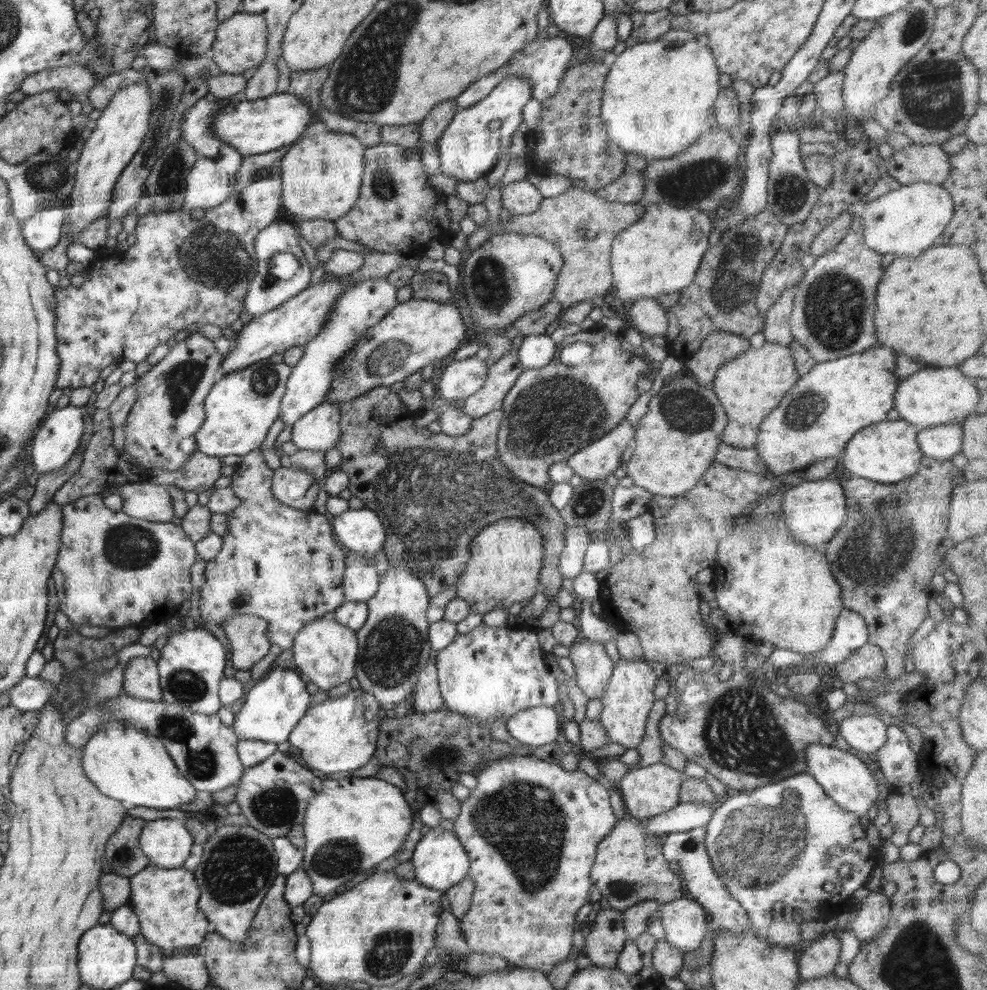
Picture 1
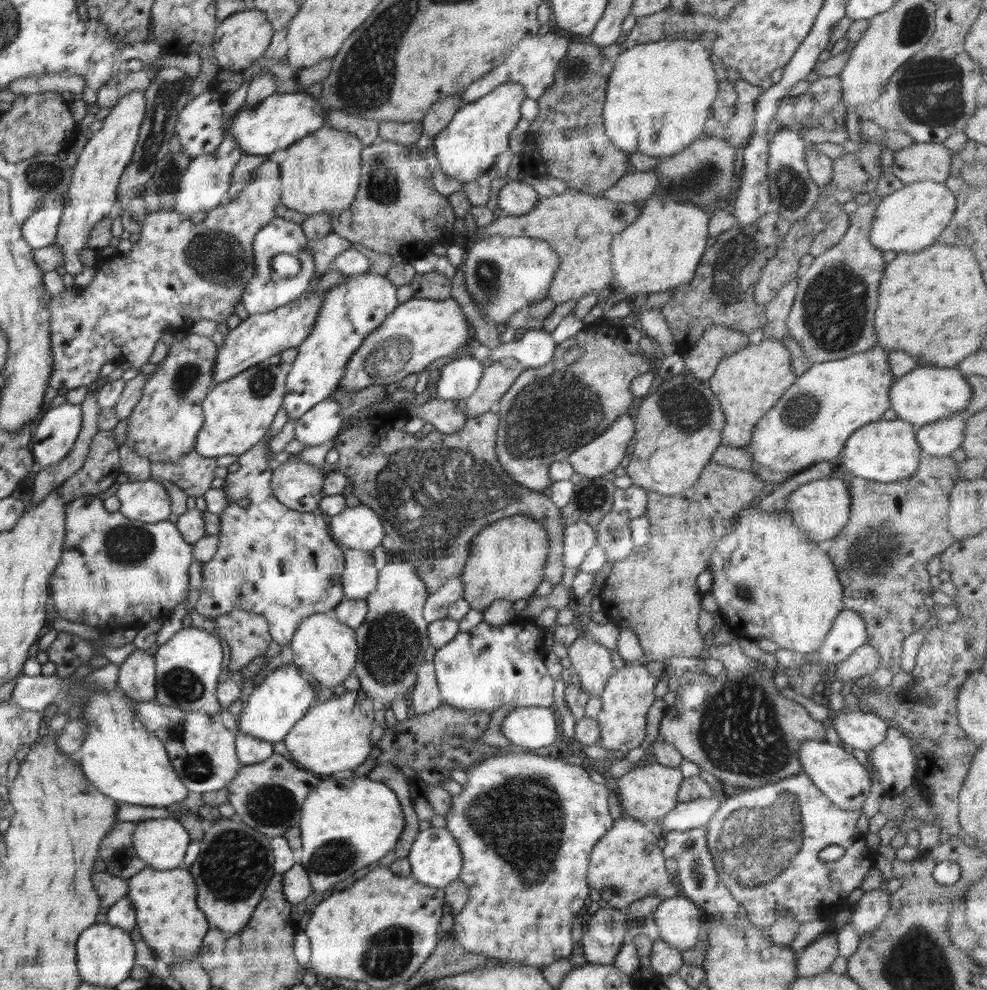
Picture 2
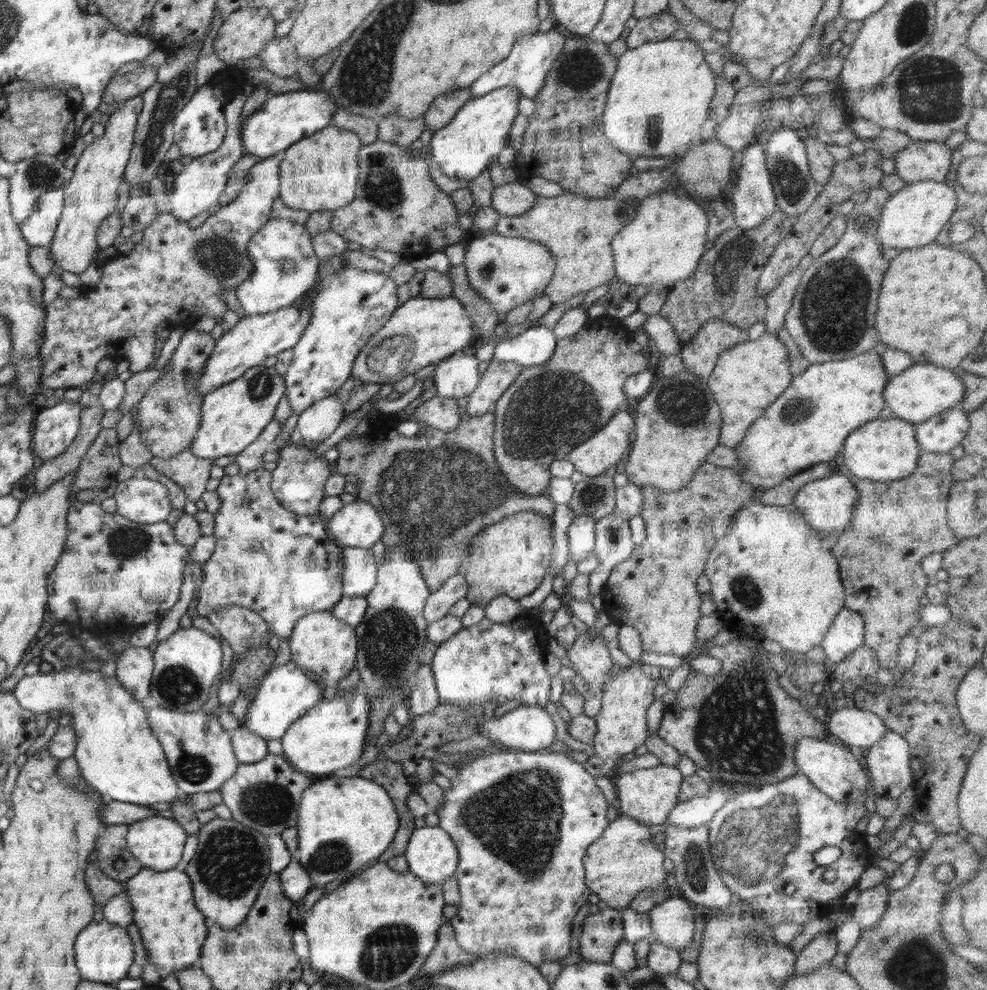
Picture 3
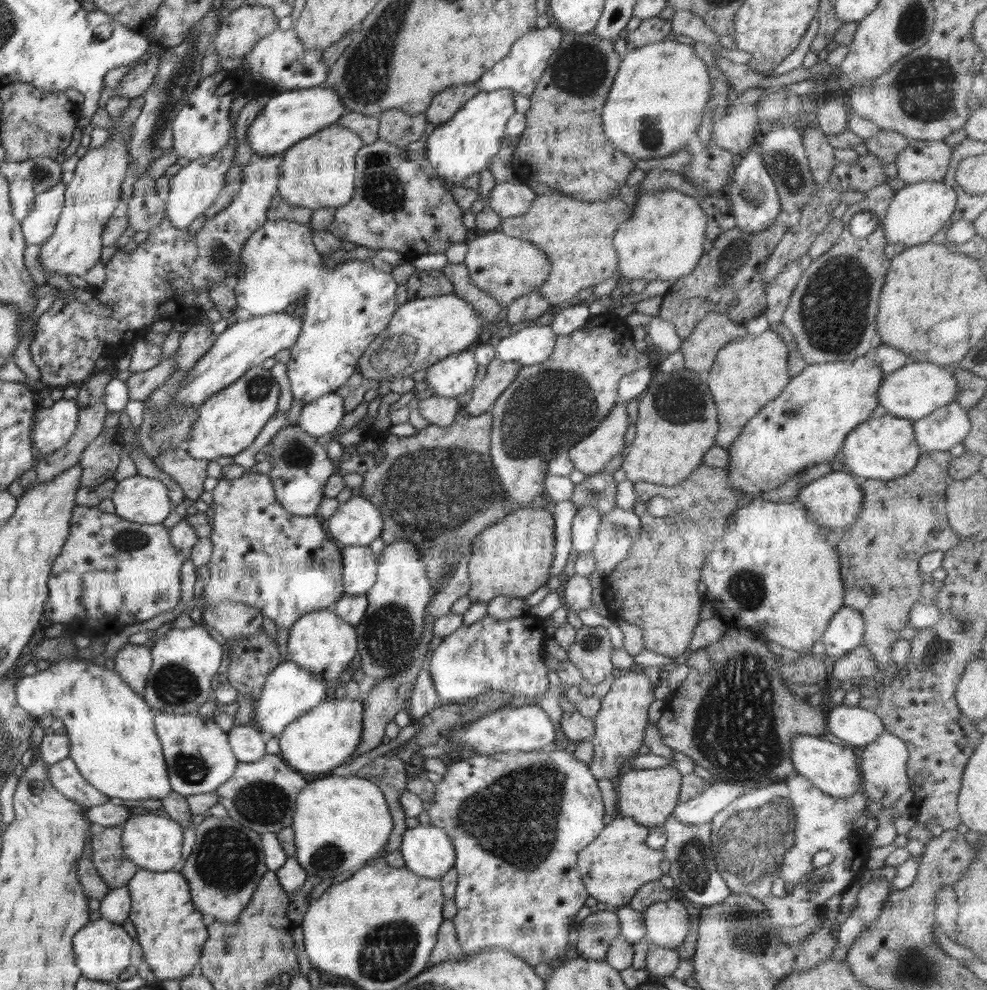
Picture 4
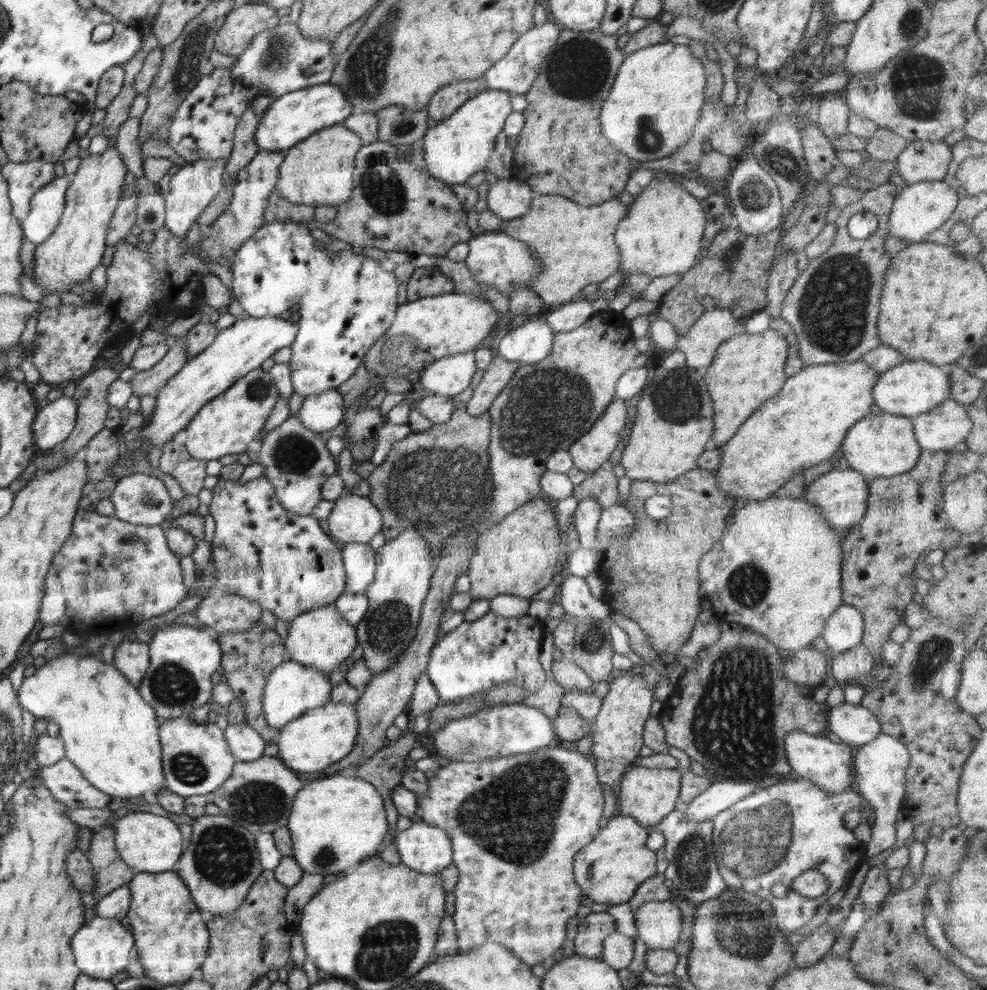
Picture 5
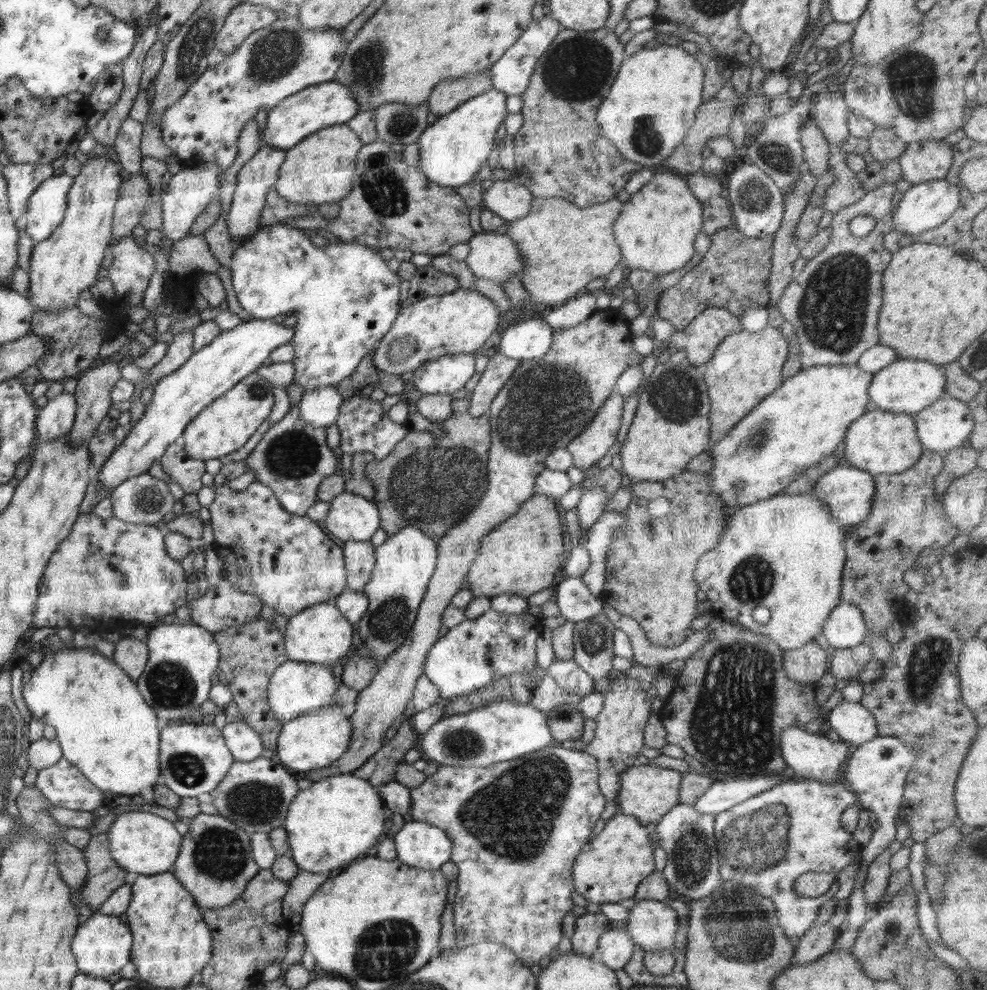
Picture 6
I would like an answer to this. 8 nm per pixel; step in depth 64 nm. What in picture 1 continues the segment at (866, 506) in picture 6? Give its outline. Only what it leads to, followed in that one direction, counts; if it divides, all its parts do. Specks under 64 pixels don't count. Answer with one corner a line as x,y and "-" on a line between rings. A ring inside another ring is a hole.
835,478
806,481
792,488
786,488
783,494
780,515
791,535
805,545
820,547
828,542
845,523
846,497
843,486

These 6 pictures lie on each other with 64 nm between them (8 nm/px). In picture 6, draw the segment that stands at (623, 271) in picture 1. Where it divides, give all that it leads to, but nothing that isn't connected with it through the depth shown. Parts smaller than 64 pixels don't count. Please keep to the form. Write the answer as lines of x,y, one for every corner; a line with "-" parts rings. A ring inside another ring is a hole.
660,168
638,192
623,204
614,221
613,235
621,250
626,270
642,269
666,274
681,269
694,256
694,241
702,228
701,201
688,188
684,176

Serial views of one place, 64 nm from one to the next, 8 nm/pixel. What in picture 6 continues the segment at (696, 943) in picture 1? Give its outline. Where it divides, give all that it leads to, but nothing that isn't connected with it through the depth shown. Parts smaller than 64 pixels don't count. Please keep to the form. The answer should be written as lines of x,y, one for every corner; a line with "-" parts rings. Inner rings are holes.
641,900
629,910
624,929
645,951
671,950
677,922
677,912
664,901

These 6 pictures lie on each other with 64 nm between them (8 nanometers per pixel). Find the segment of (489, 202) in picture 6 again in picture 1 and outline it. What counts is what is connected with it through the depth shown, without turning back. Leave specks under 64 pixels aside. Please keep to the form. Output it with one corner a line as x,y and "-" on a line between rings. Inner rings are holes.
526,178
501,189
502,206
514,215
533,213
540,208
542,193

